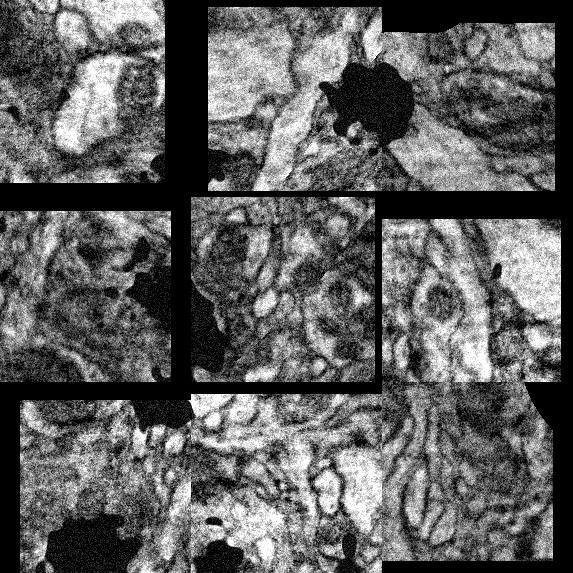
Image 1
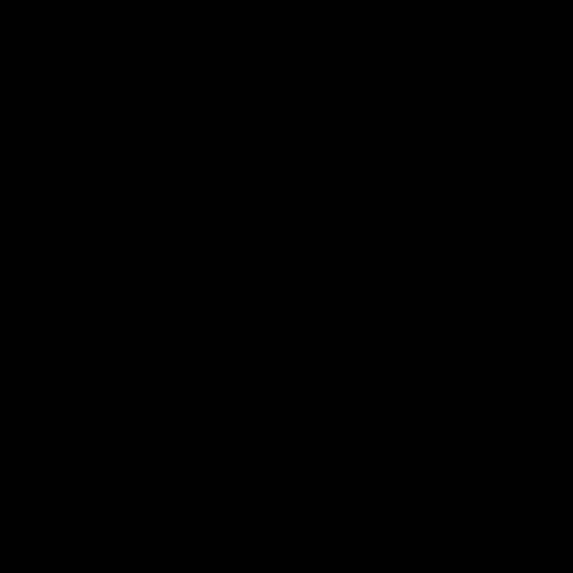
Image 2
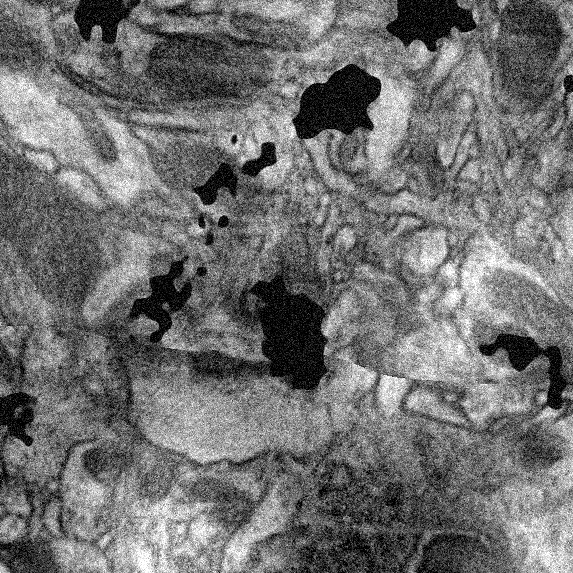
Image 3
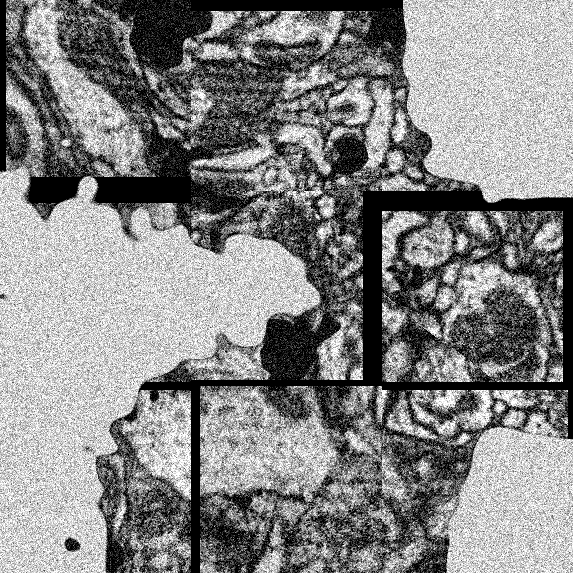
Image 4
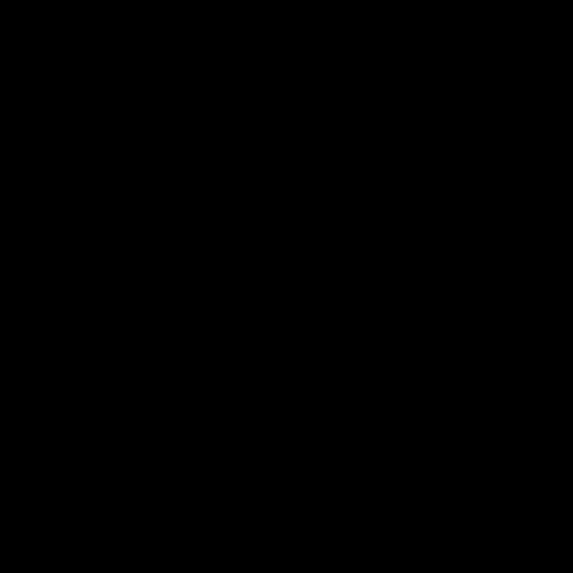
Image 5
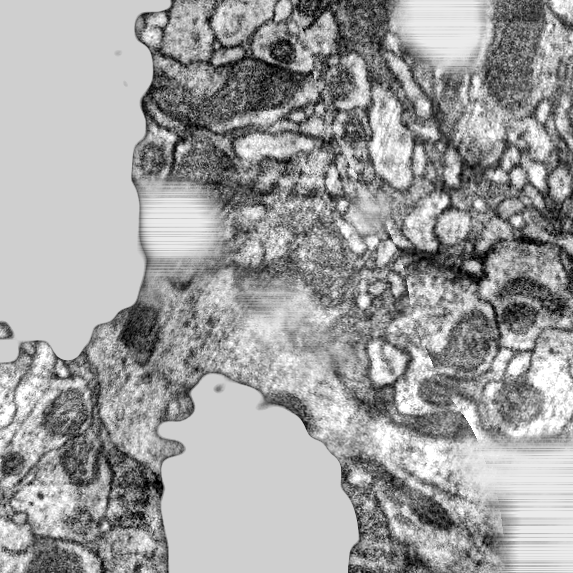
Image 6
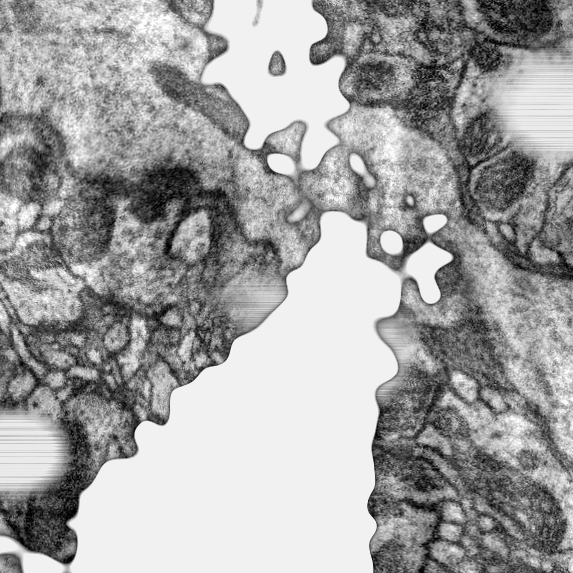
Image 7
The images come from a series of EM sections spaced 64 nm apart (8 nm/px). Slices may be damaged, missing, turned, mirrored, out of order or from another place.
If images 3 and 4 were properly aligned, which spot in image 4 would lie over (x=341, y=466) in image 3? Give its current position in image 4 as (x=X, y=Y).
(x=339, y=496)

